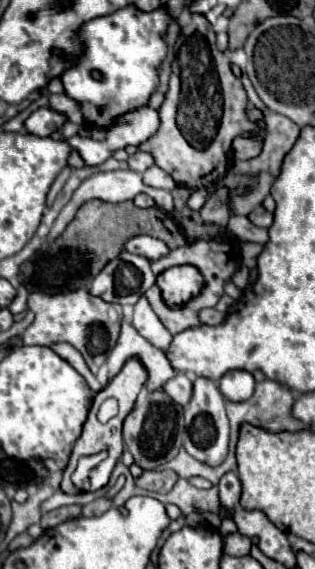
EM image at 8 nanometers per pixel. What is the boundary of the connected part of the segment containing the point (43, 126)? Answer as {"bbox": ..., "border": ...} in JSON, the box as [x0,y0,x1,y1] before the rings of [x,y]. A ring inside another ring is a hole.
{"bbox":[26,108,68,136],"border":[[[38,108],[36,112],[30,114],[26,120],[26,130],[30,134],[40,134],[40,136],[50,136],[54,130],[60,130],[68,118],[62,112],[56,112],[52,108]]]}

